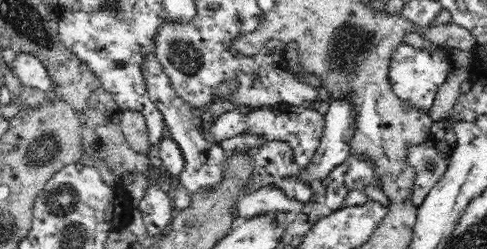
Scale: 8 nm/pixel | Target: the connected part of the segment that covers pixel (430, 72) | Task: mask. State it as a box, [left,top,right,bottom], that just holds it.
[389,38,455,113]

